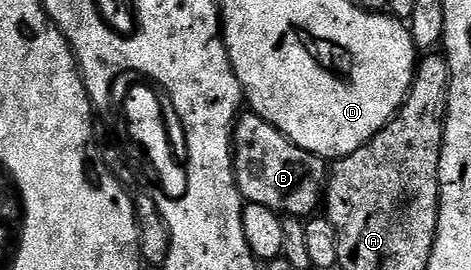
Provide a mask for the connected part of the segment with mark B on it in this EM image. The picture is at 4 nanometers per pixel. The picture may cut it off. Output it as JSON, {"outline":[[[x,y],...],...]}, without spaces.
{"outline":[[[248,110],[237,119],[234,129],[234,167],[236,170],[236,185],[245,201],[258,206],[266,206],[270,210],[283,214],[288,218],[308,218],[315,208],[319,209],[326,187],[326,164],[319,156],[310,154],[290,142],[274,126]]]}

